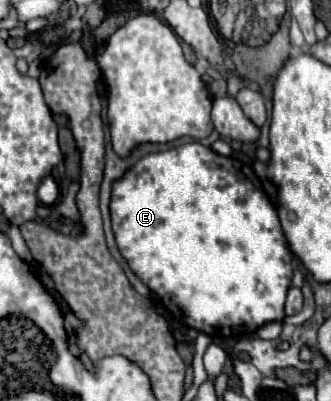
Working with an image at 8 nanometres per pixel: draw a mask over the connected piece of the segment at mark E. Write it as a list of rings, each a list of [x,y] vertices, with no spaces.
[[[185,143],[185,145],[179,145],[179,147],[167,149],[167,151],[149,153],[145,157],[141,157],[131,169],[125,171],[125,175],[121,179],[117,179],[113,183],[113,191],[111,191],[111,221],[113,221],[113,233],[115,233],[115,239],[117,239],[117,245],[119,245],[119,253],[129,263],[131,271],[189,329],[195,329],[195,331],[207,333],[207,335],[215,335],[223,327],[233,327],[239,333],[255,333],[265,323],[283,321],[285,319],[283,305],[285,305],[285,297],[287,297],[287,291],[291,287],[291,275],[293,275],[291,253],[287,249],[285,235],[283,235],[277,211],[275,211],[275,207],[271,203],[271,197],[263,189],[263,183],[259,181],[259,177],[251,169],[241,167],[235,159],[223,157],[223,155],[215,153],[211,147],[205,147],[201,143]]]

